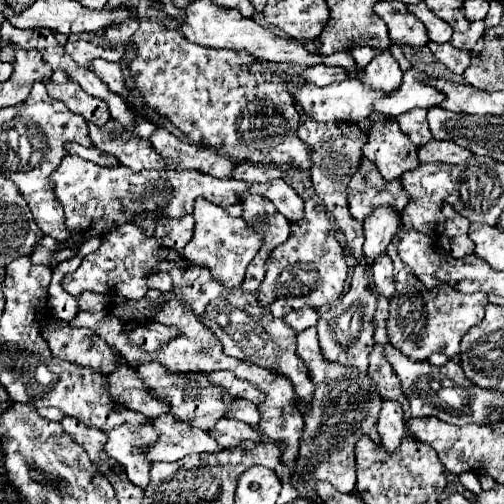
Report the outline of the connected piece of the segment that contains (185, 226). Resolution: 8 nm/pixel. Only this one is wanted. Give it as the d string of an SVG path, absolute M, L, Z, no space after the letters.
M186 215L180 219L174 219L172 223L164 223L162 227L156 229L154 237L160 245L172 247L176 251L182 251L184 245L190 241L192 237L192 229L194 229L194 217Z

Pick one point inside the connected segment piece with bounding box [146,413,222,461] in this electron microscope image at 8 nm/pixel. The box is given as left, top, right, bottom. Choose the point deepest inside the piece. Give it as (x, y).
(175, 440)

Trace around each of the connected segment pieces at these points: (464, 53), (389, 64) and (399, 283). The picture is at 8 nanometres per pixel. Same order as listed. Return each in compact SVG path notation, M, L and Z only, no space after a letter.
M428 41L430 51L438 61L442 61L450 71L454 73L464 73L464 69L470 65L470 51L468 49L458 49L452 43L442 43L438 45L436 41Z
M382 53L364 68L361 81L366 87L392 93L398 91L402 85L402 71L390 53Z
M388 245L388 255L394 263L396 285L396 293L390 299L390 317L386 321L390 343L412 361L426 361L432 353L460 353L462 335L482 321L488 295L458 293L456 289L450 289L450 285L424 289L422 281L418 281L414 273L410 273L410 269L400 261L392 245Z

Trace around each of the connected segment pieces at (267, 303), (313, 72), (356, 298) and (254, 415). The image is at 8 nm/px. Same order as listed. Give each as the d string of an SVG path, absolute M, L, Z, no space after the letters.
M318 217L314 221L302 219L300 223L292 223L288 241L270 253L270 261L266 261L266 275L258 289L258 301L262 307L270 309L274 317L284 317L286 313L302 307L318 309L334 303L342 295L346 273L348 267L342 247L334 237L328 217Z
M314 65L314 67L308 67L306 71L302 71L302 77L304 77L304 81L308 81L308 83L314 83L314 85L318 85L318 87L326 87L326 85L330 85L330 83L350 79L350 73L346 73L346 69L342 69L342 67Z
M358 263L354 267L349 291L342 297L342 301L338 305L334 305L332 309L328 309L326 313L320 315L318 325L316 325L320 349L322 349L322 355L326 357L326 361L356 367L360 373L368 371L368 355L374 345L372 317L374 317L374 309L376 309L376 297L372 293L368 293L366 283L368 281L364 277L364 269Z
M234 399L232 407L226 411L226 417L228 419L240 419L240 421L252 425L252 427L256 427L258 421L260 421L256 405L250 403L250 401L244 401L244 399Z

